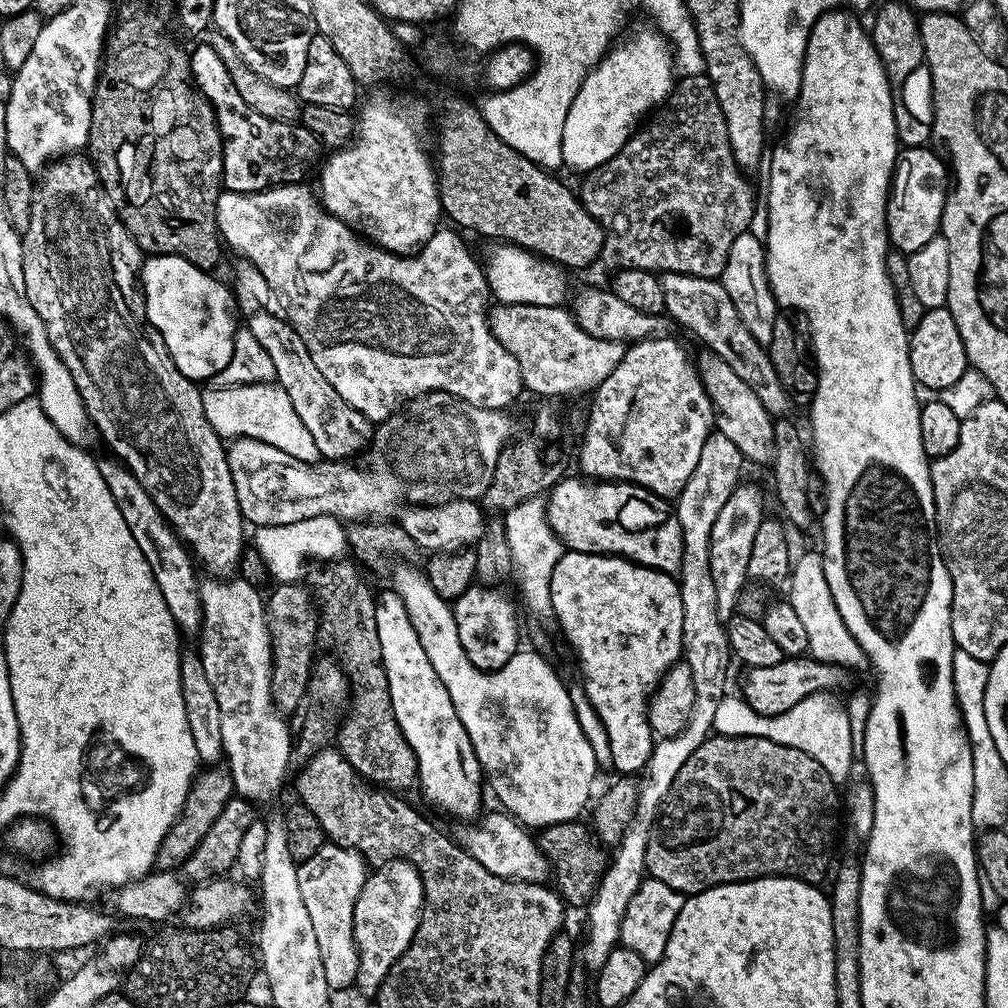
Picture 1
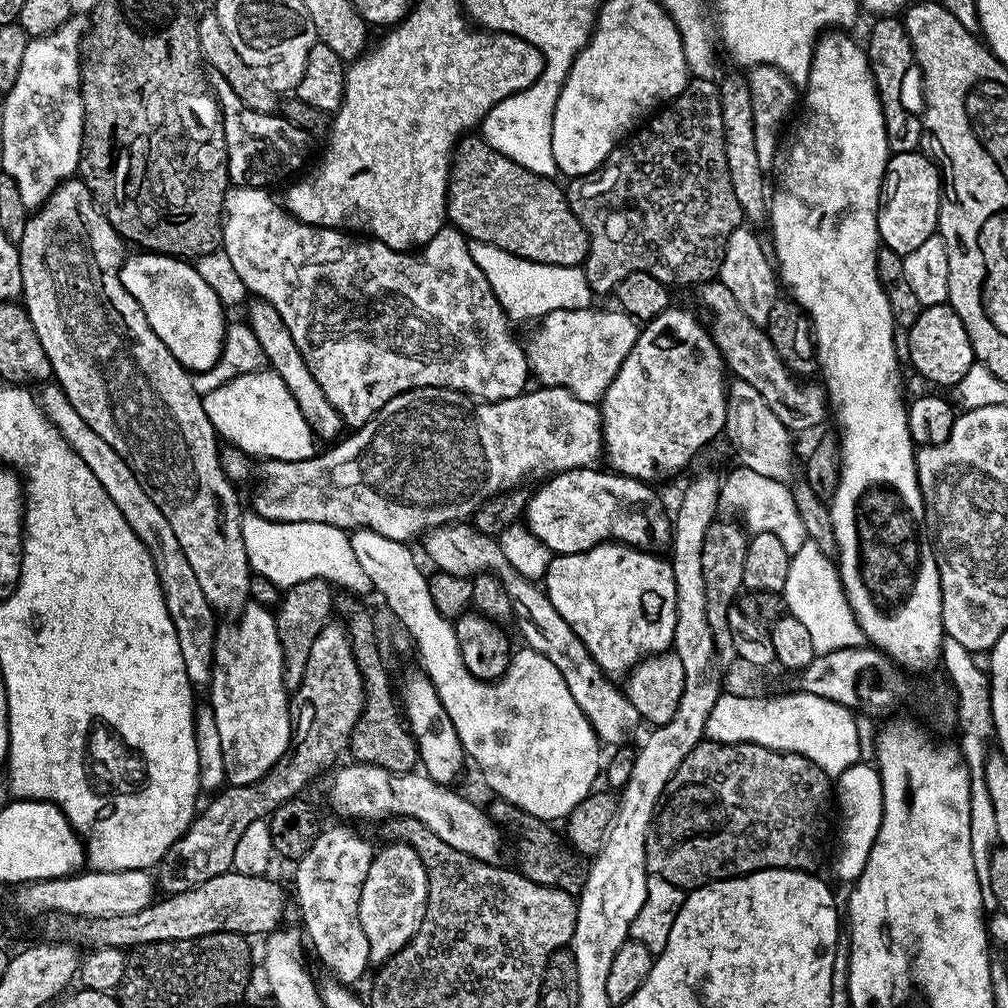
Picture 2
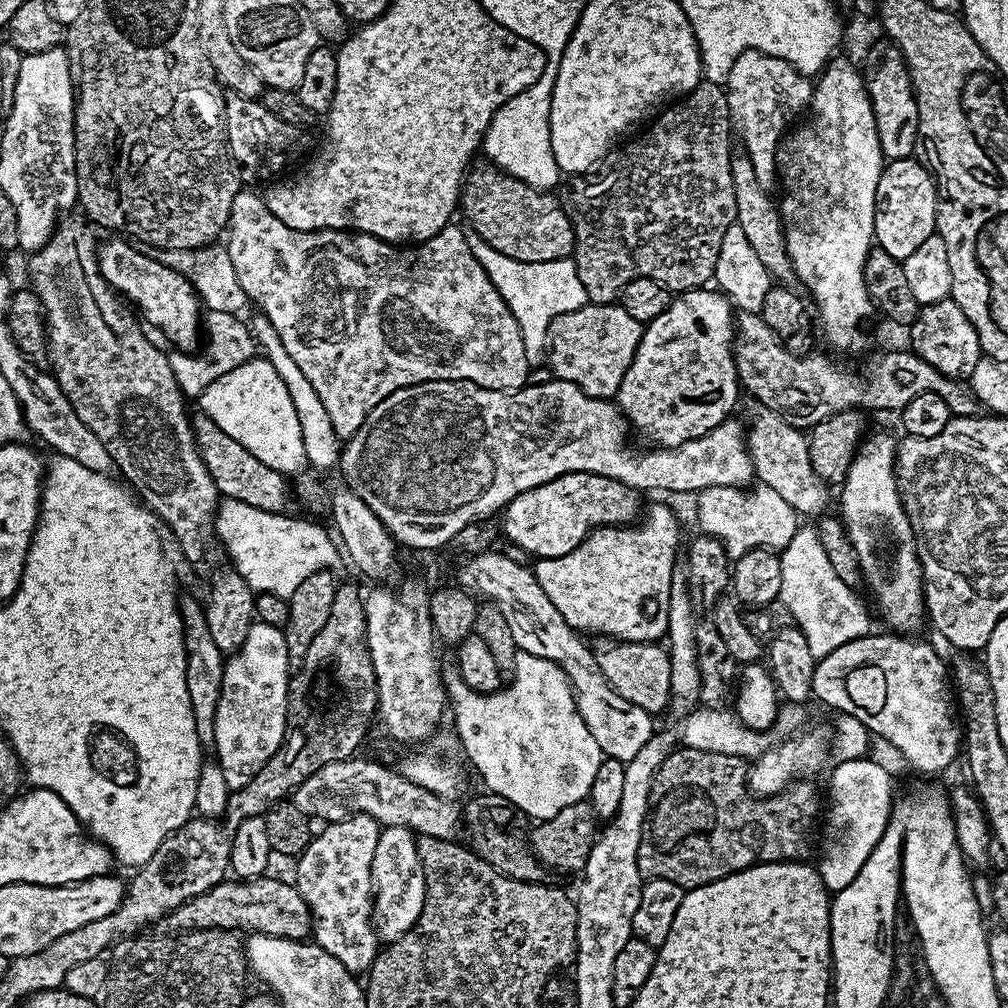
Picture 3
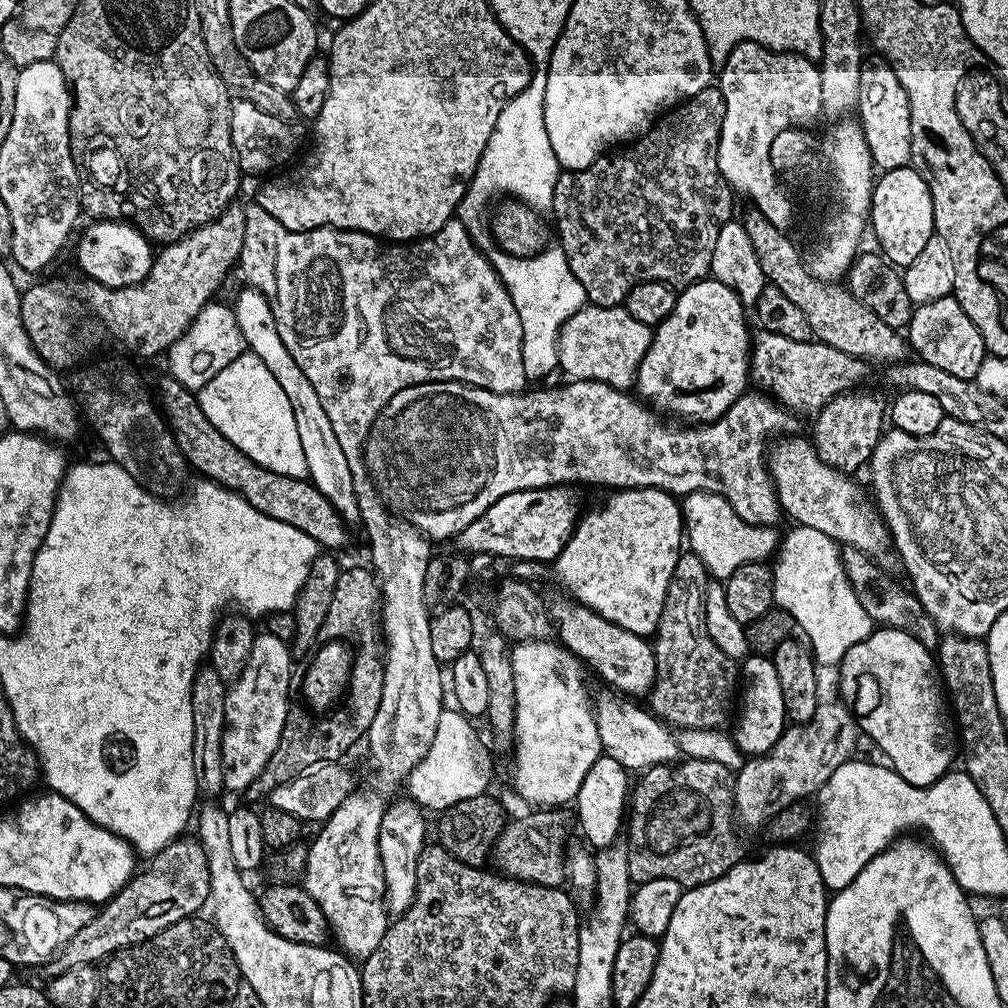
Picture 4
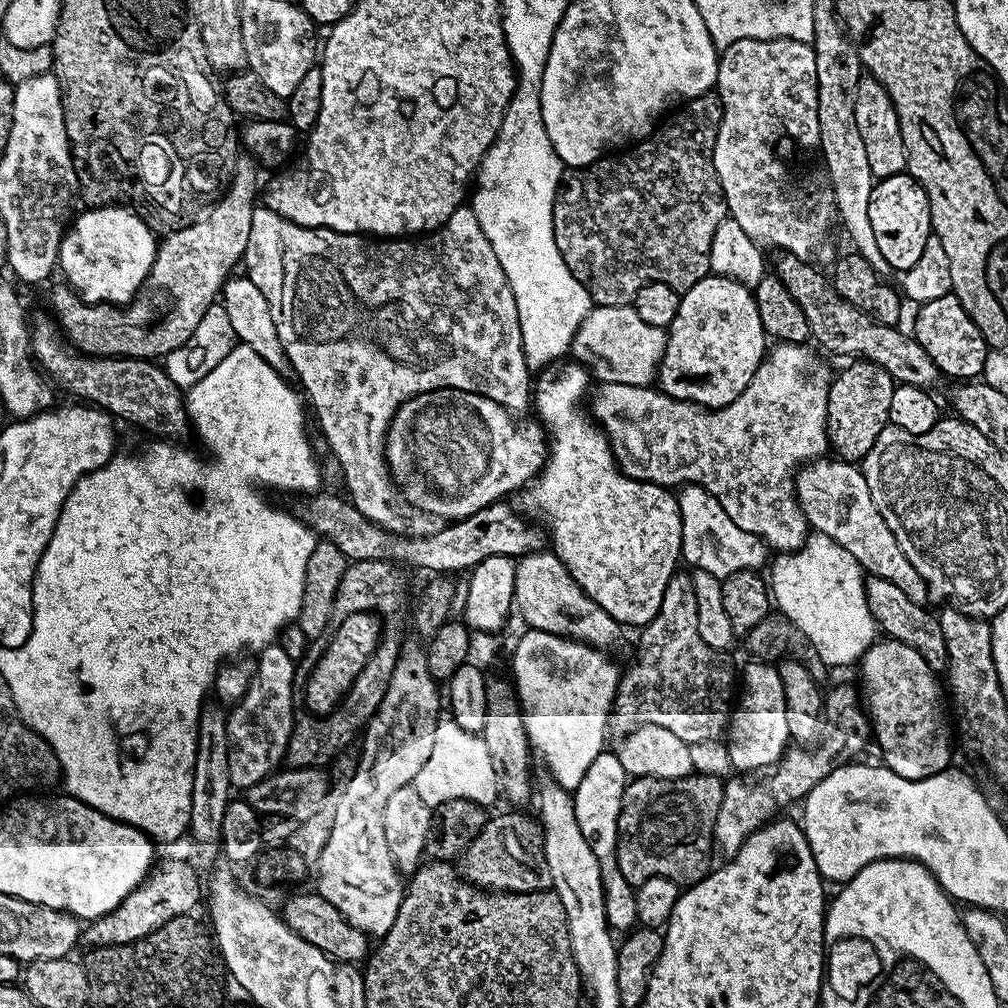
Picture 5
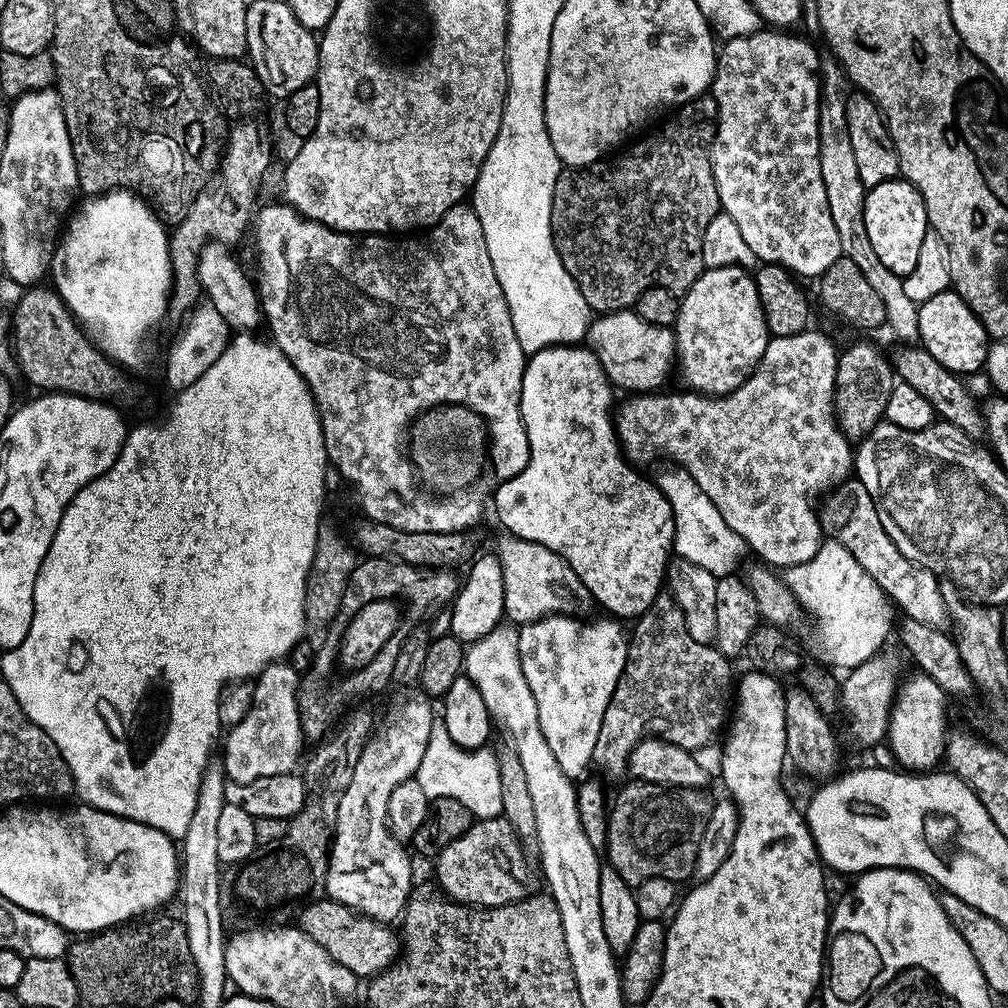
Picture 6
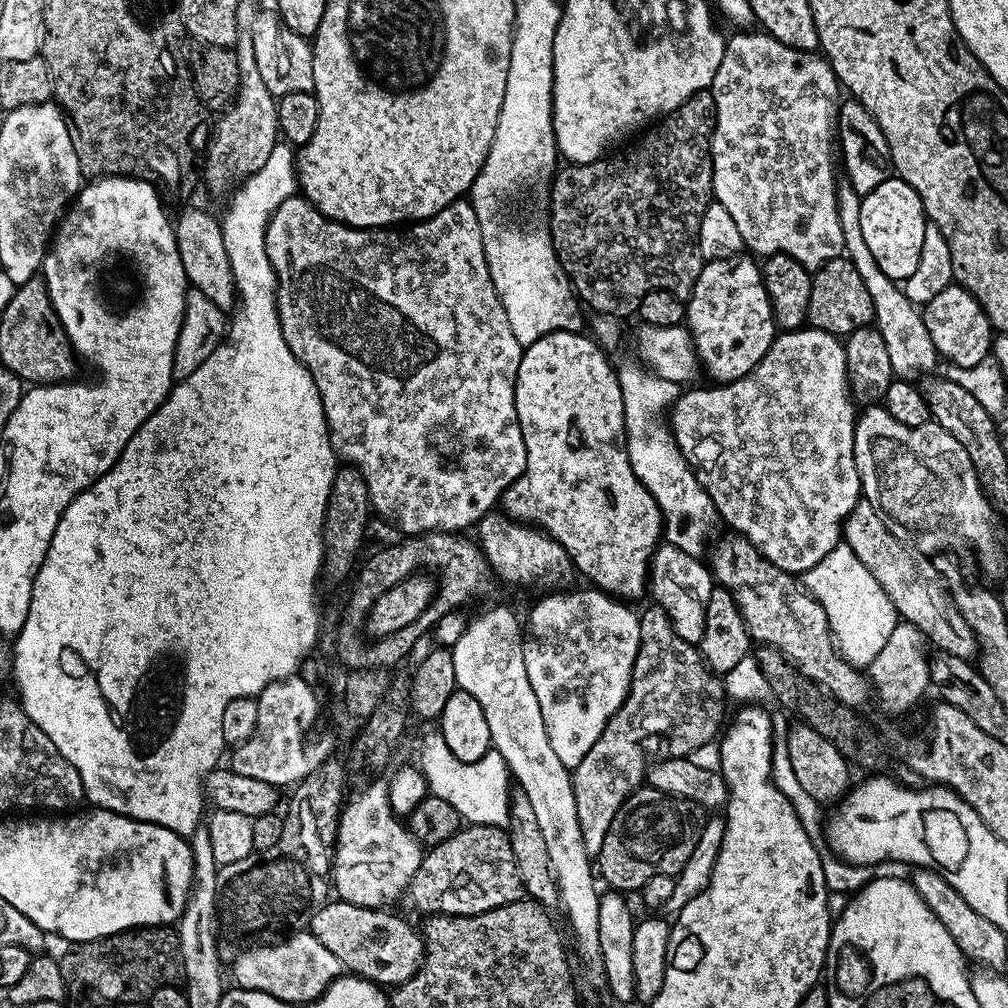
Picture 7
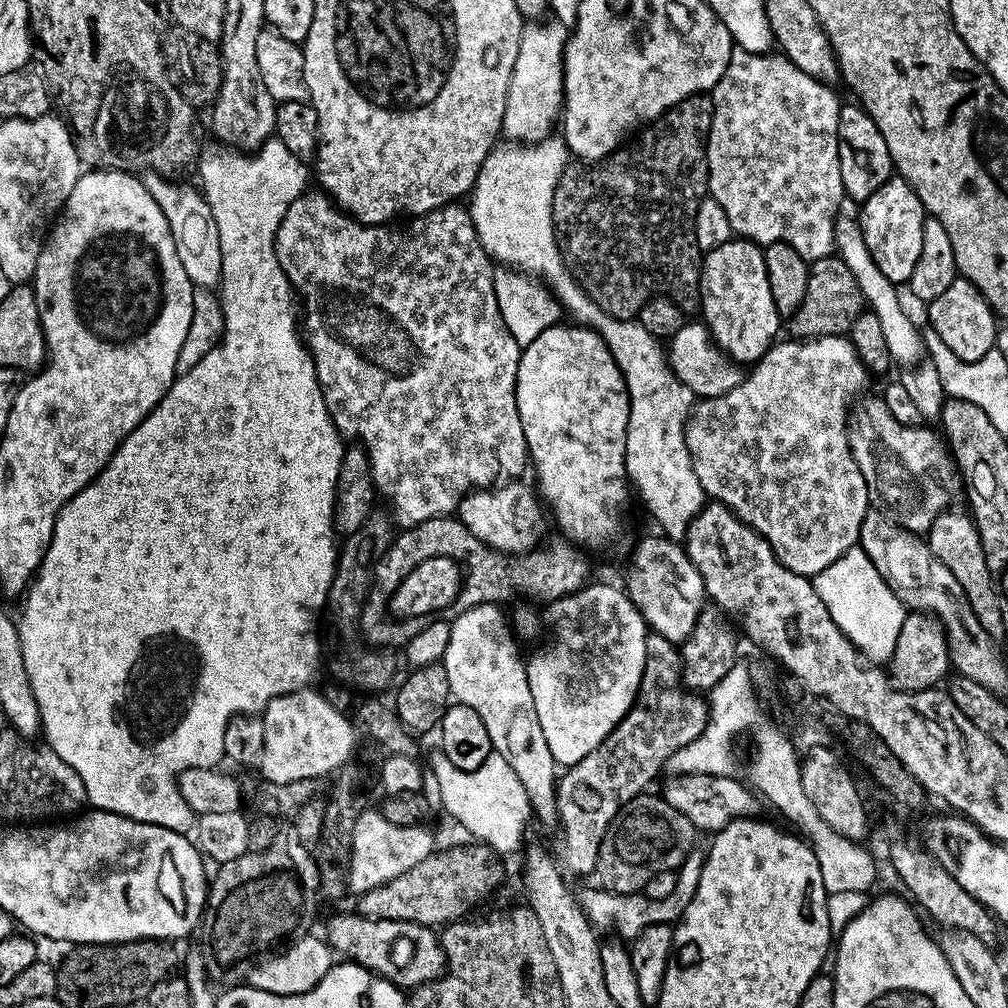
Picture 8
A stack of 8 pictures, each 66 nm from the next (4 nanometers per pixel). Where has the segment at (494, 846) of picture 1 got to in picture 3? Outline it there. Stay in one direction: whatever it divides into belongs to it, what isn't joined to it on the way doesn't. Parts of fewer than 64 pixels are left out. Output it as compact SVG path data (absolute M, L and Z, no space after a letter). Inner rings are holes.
M349 758L330 762L330 766L322 766L322 770L310 774L310 778L306 778L306 782L302 782L302 786L298 786L298 790L293 792L290 797L290 803L298 806L298 810L302 810L302 814L306 814L316 822L319 820L324 820L320 822L335 822L360 813L368 815L381 826L406 827L421 836L433 836L439 840L457 839L456 831L460 828L460 822L462 823L462 812L459 807L455 808L456 804L451 799L444 799L407 780L399 775L395 767L387 768L386 765L379 764L376 760L360 759Z

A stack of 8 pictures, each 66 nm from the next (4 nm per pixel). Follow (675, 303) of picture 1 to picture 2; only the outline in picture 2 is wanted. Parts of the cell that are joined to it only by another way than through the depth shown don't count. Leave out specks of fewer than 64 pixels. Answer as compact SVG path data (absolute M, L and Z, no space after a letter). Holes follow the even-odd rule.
M719 279L699 285L698 292L701 306L708 311L706 320L710 325L712 341L720 351L727 371L737 380L750 382L750 386L762 394L766 406L778 414L778 422L782 422L782 426L788 428L790 433L808 432L811 428L818 427L823 422L824 415L829 415L830 412L825 389L819 383L808 384L812 382L793 376L782 358L778 358L778 350L774 350L767 331L746 318L746 313L742 311L742 306L738 306L734 294L730 294L730 290L726 290Z

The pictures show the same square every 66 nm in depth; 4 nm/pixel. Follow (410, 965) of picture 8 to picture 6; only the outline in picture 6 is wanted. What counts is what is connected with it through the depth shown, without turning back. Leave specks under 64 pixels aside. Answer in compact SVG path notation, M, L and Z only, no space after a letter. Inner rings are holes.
M331 898L307 901L299 909L300 921L298 927L305 936L308 936L334 962L346 966L358 978L371 978L380 975L395 963L402 951L401 937L391 932L387 923L371 920L368 916L361 916L353 908L347 908Z

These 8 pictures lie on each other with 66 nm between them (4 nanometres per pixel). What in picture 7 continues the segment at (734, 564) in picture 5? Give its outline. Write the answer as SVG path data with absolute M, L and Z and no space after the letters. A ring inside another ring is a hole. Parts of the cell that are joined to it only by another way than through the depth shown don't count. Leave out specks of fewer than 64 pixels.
M636 362L624 369L621 367L618 375L624 399L624 431L628 437L630 466L642 486L650 490L654 502L658 502L664 519L663 539L686 554L703 557L713 539L712 527L718 524L718 513L710 494L692 473L692 467L686 462L671 427L666 423L666 413L679 398L681 385L666 382L666 378L655 376Z

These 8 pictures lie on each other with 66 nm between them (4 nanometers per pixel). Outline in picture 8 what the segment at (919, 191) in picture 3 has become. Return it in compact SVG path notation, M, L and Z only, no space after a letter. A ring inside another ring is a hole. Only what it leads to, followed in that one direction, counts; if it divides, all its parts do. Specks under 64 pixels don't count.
M893 178L888 180L874 194L870 194L868 200L863 201L864 213L859 213L860 228L864 231L864 241L882 274L892 284L897 286L907 285L908 279L914 274L914 266L918 266L918 254L922 254L922 226L926 219L926 213L918 194L905 180Z

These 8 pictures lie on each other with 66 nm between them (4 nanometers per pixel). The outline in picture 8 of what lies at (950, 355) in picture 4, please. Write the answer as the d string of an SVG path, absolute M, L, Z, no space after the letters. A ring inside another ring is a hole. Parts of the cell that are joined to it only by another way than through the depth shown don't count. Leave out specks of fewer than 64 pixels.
M957 278L946 286L946 291L938 294L927 305L928 320L931 331L942 338L944 347L949 348L958 359L974 362L996 347L996 334L998 331L998 317L992 307L982 298L982 294L970 281Z

